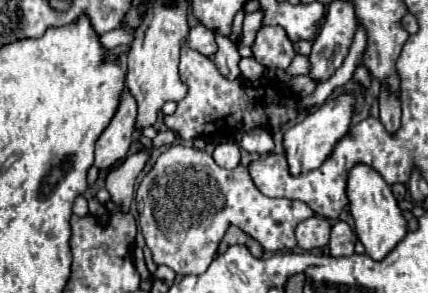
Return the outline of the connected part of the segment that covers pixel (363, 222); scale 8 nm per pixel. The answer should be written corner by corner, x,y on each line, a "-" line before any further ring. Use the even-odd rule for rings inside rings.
355,163
347,175
347,197
349,197
349,211
355,221
355,233
359,241
365,245
365,251
371,259
383,259
407,233
407,221
397,207
397,201
391,193
391,187
385,179
367,163

